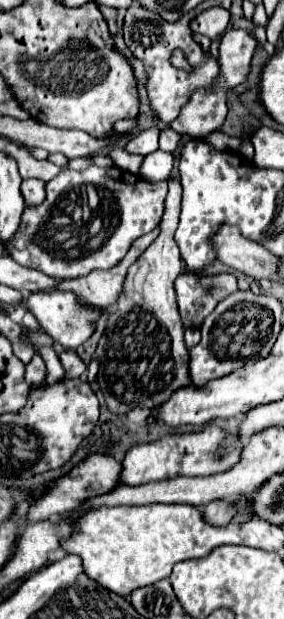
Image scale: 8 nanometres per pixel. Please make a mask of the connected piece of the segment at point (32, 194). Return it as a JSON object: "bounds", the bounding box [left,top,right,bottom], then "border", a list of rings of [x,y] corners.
{"bounds":[23,179,45,205],"border":[[[41,179],[23,181],[23,197],[25,197],[25,203],[29,205],[41,203],[45,199],[45,181]]]}

